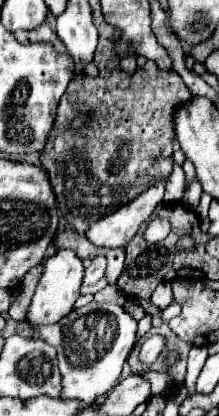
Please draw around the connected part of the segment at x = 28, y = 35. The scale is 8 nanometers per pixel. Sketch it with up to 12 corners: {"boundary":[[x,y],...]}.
{"boundary":[[46,23],[38,29],[16,33],[18,39],[28,43],[50,41],[56,51],[64,43]]}

